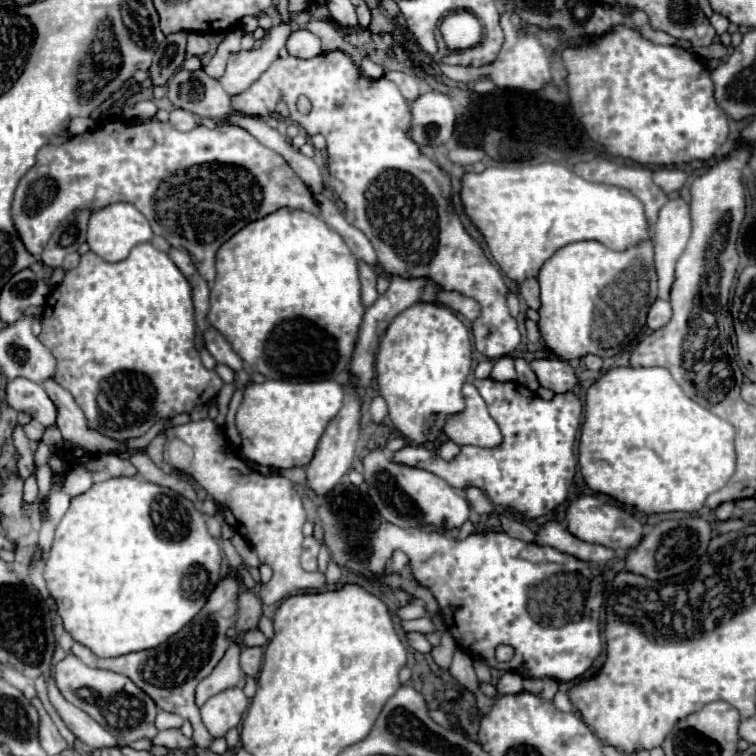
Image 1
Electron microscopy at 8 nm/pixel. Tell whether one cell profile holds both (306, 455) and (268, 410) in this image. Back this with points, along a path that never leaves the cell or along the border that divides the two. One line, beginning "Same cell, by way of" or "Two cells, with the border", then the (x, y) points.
Same cell, by way of (306, 442), (288, 414)

